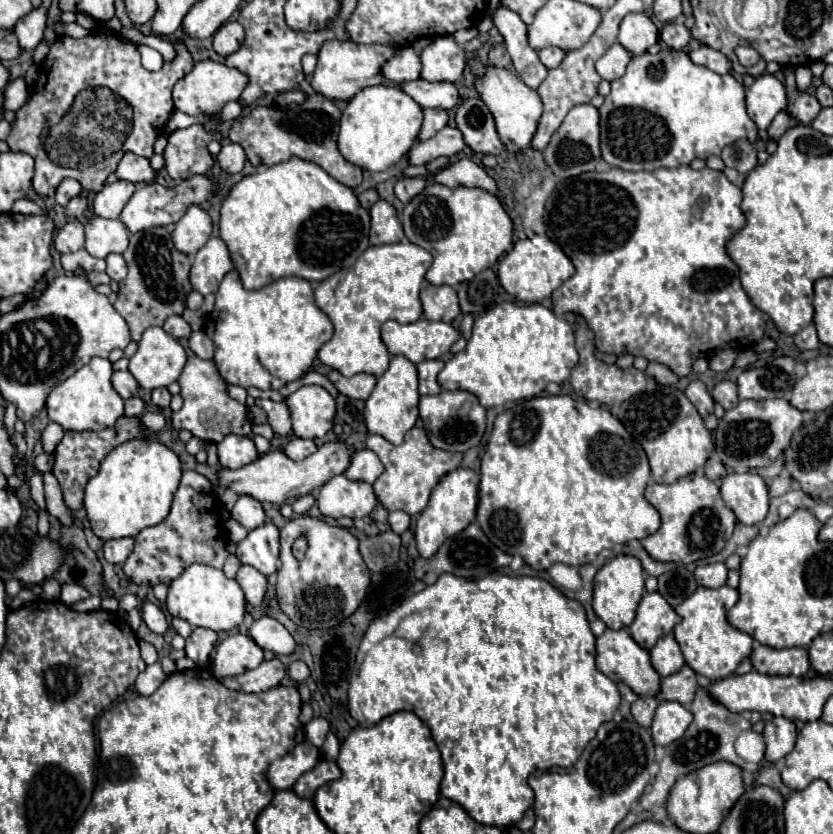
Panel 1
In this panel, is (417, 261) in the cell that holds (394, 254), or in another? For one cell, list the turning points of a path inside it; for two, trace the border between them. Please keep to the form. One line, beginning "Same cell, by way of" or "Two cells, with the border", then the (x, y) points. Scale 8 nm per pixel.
Same cell, by way of (406, 253)

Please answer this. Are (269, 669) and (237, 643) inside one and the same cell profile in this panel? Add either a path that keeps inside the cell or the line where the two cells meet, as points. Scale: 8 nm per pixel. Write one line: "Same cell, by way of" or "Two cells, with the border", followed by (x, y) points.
Two cells, with the border (220, 681), (222, 678), (225, 678), (226, 676), (239, 676), (242, 675), (244, 672), (253, 670), (254, 668), (257, 668), (265, 660)

